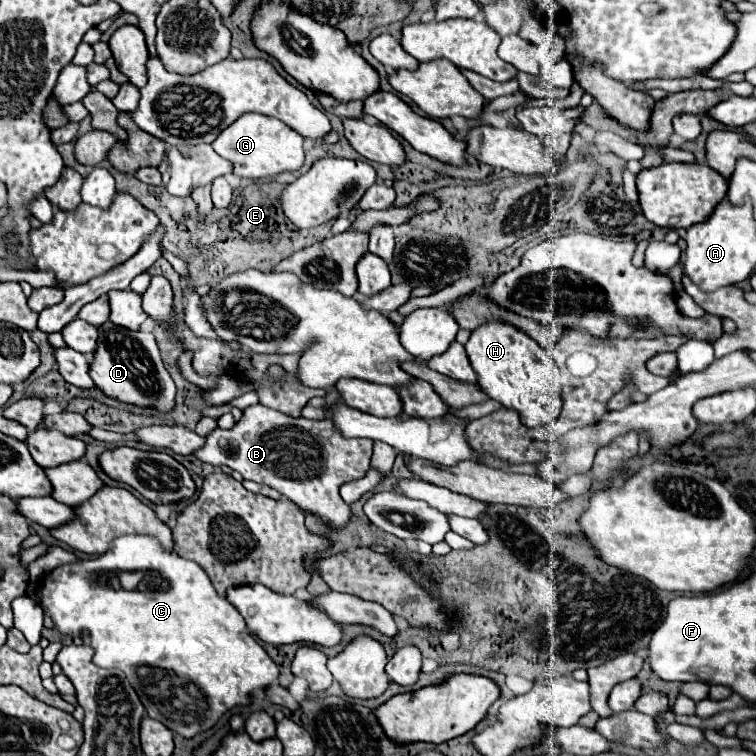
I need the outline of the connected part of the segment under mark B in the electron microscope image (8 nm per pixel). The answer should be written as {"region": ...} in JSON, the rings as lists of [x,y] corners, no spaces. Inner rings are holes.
{"region":[[[250,406],[240,422],[230,430],[216,428],[206,438],[206,444],[194,456],[206,464],[230,466],[246,480],[254,480],[278,490],[300,508],[318,514],[334,528],[350,520],[350,506],[338,494],[344,482],[358,480],[366,474],[372,458],[372,440],[344,438],[330,420],[292,418],[266,406]]]}

